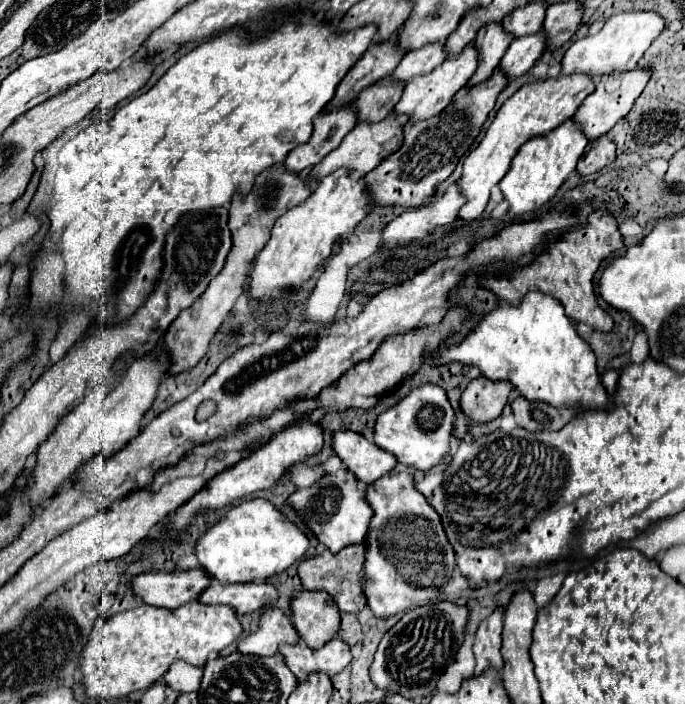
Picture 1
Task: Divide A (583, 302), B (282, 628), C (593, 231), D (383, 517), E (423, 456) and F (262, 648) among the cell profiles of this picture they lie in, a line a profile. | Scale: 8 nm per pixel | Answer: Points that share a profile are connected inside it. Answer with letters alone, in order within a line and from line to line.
A C
B F
D
E

